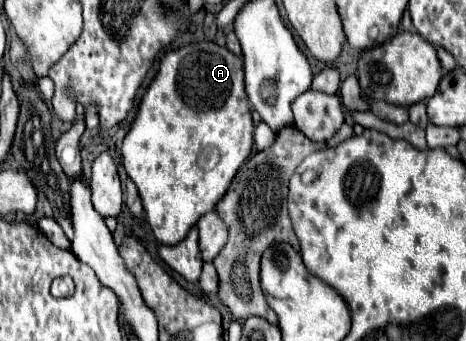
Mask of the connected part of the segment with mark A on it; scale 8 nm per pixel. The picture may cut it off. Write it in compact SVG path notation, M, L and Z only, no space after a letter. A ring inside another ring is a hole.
M210 41L168 51L160 61L160 69L144 93L138 115L122 143L122 163L128 177L140 191L144 213L154 237L168 247L180 243L202 213L216 209L216 203L226 195L236 171L252 155L252 149L254 121L250 115L248 97L244 95L242 59L232 55L226 47ZM208 149L214 151L214 157L202 165L200 155Z

